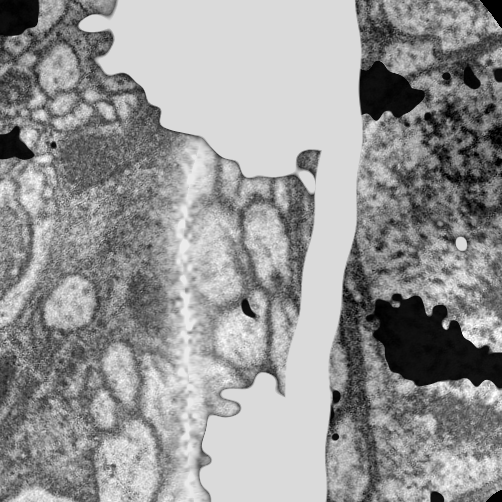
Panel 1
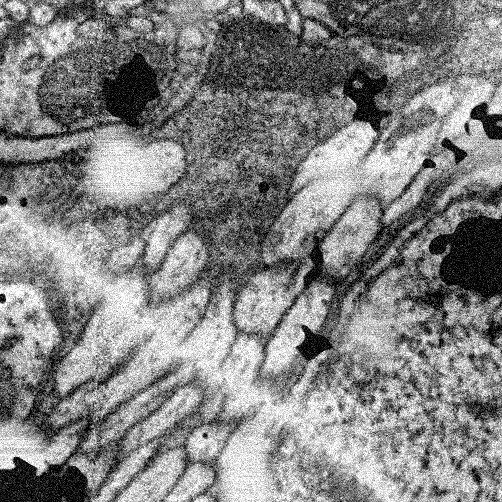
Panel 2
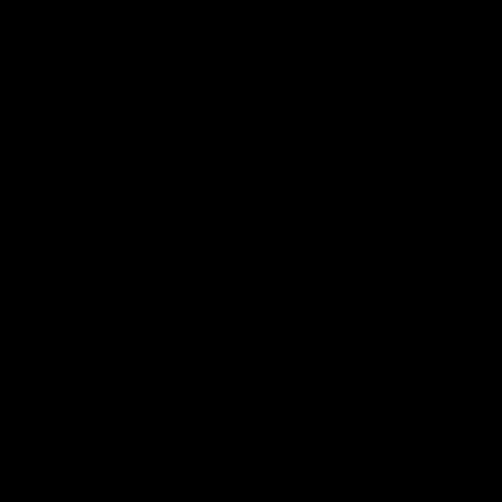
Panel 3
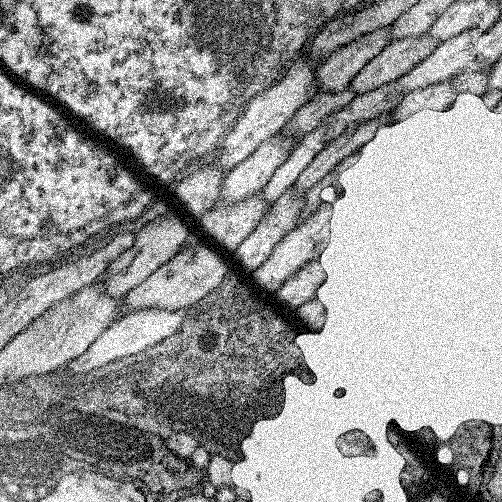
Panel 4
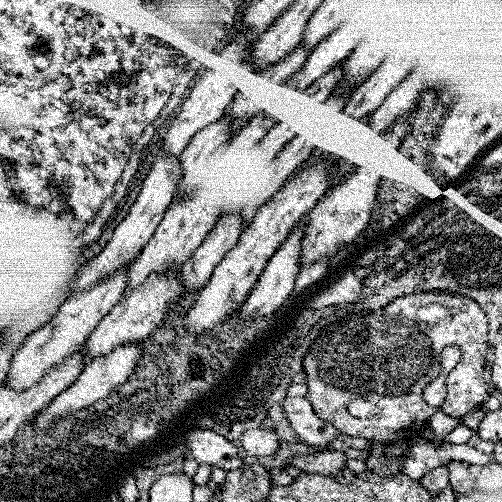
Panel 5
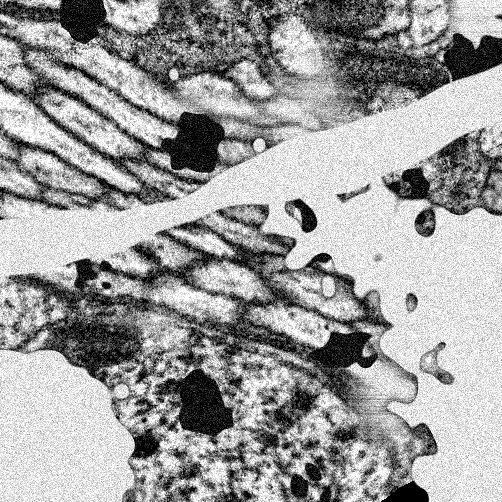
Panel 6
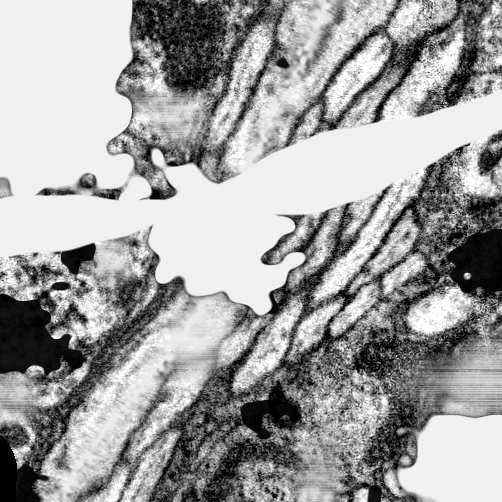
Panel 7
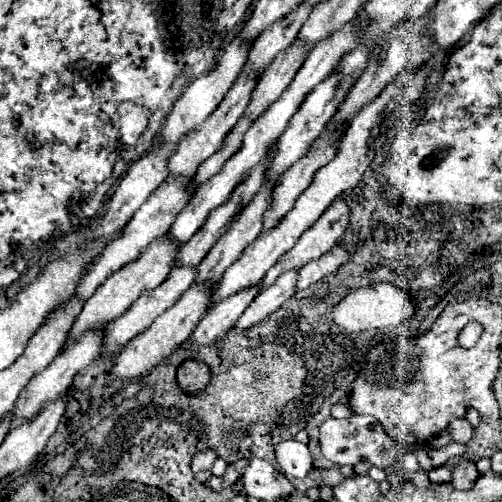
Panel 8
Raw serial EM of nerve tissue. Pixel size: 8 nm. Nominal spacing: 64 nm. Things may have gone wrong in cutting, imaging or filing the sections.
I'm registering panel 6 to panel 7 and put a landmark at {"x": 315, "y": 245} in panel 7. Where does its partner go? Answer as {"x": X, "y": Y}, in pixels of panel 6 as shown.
{"x": 247, "y": 213}

